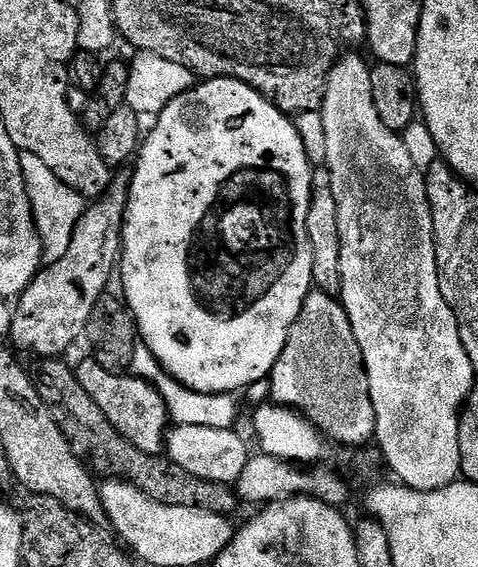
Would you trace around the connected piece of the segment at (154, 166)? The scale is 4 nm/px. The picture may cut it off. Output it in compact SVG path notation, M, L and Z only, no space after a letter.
M205 79L175 97L156 116L153 128L148 128L136 156L137 168L131 171L129 200L125 206L125 224L121 230L121 257L119 279L125 286L124 302L137 324L137 334L144 346L151 349L161 367L173 379L201 395L228 395L244 392L255 381L269 379L275 361L283 353L289 340L289 331L303 309L303 301L313 285L313 254L309 240L308 215L315 198L315 169L309 164L305 139L297 132L290 116L280 111L255 88L237 79Z

